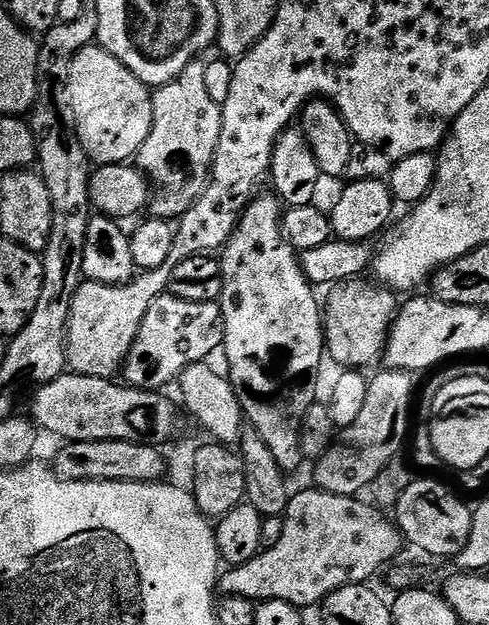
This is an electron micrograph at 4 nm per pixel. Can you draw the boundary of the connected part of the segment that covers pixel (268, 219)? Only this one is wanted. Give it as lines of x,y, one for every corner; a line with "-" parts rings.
263,194
255,195
250,201
250,205
242,211
242,217
238,219
238,224
234,227
234,233
230,235
230,240
225,248
220,252
220,263
222,266
222,295
220,303
222,305
222,347
221,351
226,352
226,368
228,379
231,386
236,390
238,401
242,407
243,417
248,421
249,427
253,428
256,434
264,440
264,445
268,446
268,450
272,452
272,457
275,458
283,473
290,474
290,471
297,466
298,463
303,463
304,457
298,450
300,442
300,426
304,414
316,402
314,396
314,379
318,376
318,367
324,361
324,312
320,307
320,300
314,297
315,289
302,273
302,265
299,257
296,255
293,246
287,242
282,233
282,213
279,201
273,195
262,196

